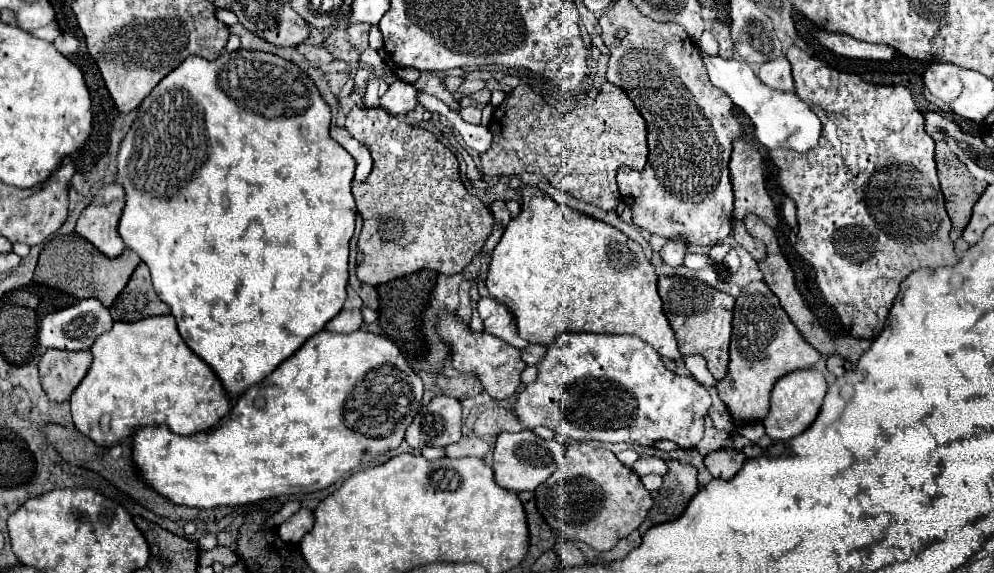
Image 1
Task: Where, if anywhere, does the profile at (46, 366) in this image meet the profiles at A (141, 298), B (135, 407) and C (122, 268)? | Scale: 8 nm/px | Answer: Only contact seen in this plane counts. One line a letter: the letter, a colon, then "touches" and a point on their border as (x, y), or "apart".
A: apart
B: touches (84, 376)
C: apart

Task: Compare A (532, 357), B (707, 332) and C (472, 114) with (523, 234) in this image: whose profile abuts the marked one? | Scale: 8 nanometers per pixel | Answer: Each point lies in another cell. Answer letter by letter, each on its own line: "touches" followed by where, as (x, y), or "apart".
A: touches (536, 343)
B: touches (667, 319)
C: apart

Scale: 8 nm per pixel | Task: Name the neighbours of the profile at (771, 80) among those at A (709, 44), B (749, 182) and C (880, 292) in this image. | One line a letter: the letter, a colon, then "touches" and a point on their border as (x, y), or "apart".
A: apart
B: apart
C: touches (791, 71)

